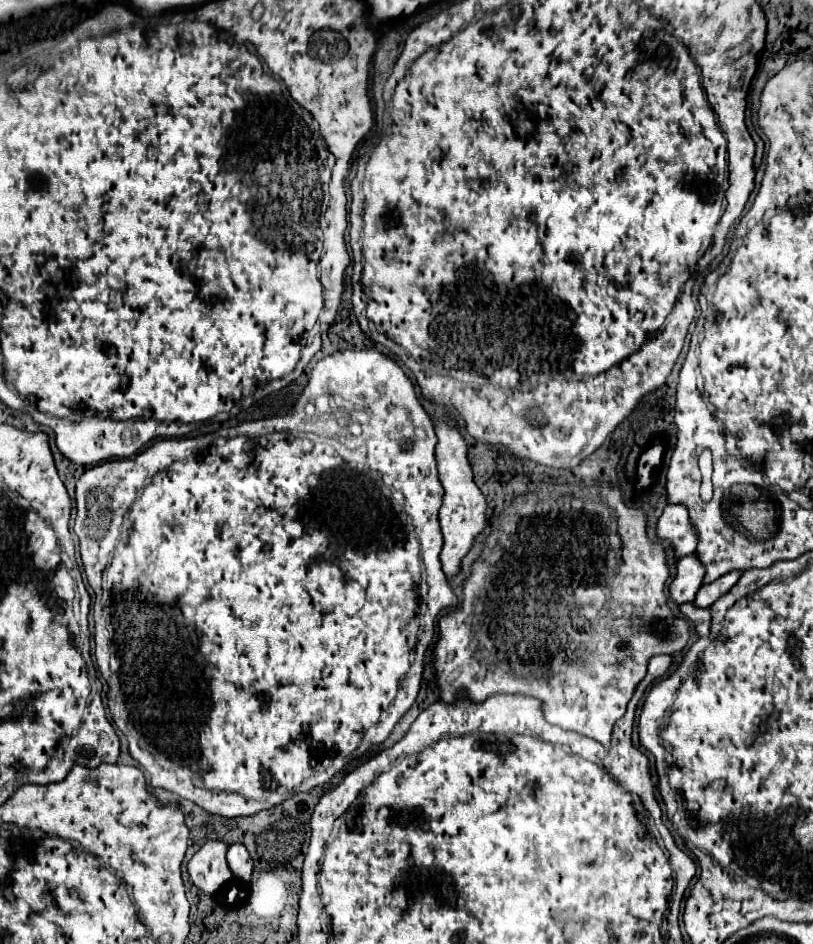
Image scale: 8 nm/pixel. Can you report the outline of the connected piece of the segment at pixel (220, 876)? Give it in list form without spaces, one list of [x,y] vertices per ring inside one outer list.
[[[212,839],[194,853],[194,857],[188,861],[188,873],[196,887],[206,893],[214,893],[232,877],[232,871],[228,869],[228,861],[224,857],[226,851],[226,841]]]

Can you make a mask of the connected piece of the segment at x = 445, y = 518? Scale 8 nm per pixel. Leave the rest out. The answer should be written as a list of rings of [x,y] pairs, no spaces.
[[[444,419],[436,423],[436,461],[438,461],[438,475],[444,487],[444,505],[440,509],[440,527],[444,535],[444,547],[440,553],[442,569],[446,575],[456,575],[460,571],[460,561],[472,547],[474,537],[484,529],[486,521],[486,499],[482,497],[480,489],[474,485],[472,469],[466,459],[466,441],[454,429],[454,423]]]

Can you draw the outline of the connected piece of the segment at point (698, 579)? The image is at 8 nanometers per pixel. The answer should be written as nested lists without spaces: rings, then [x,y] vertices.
[[[696,553],[682,557],[678,561],[678,575],[670,585],[670,597],[676,603],[692,601],[696,591],[702,585],[702,579],[704,579],[704,565],[700,565],[700,559],[696,557]]]

